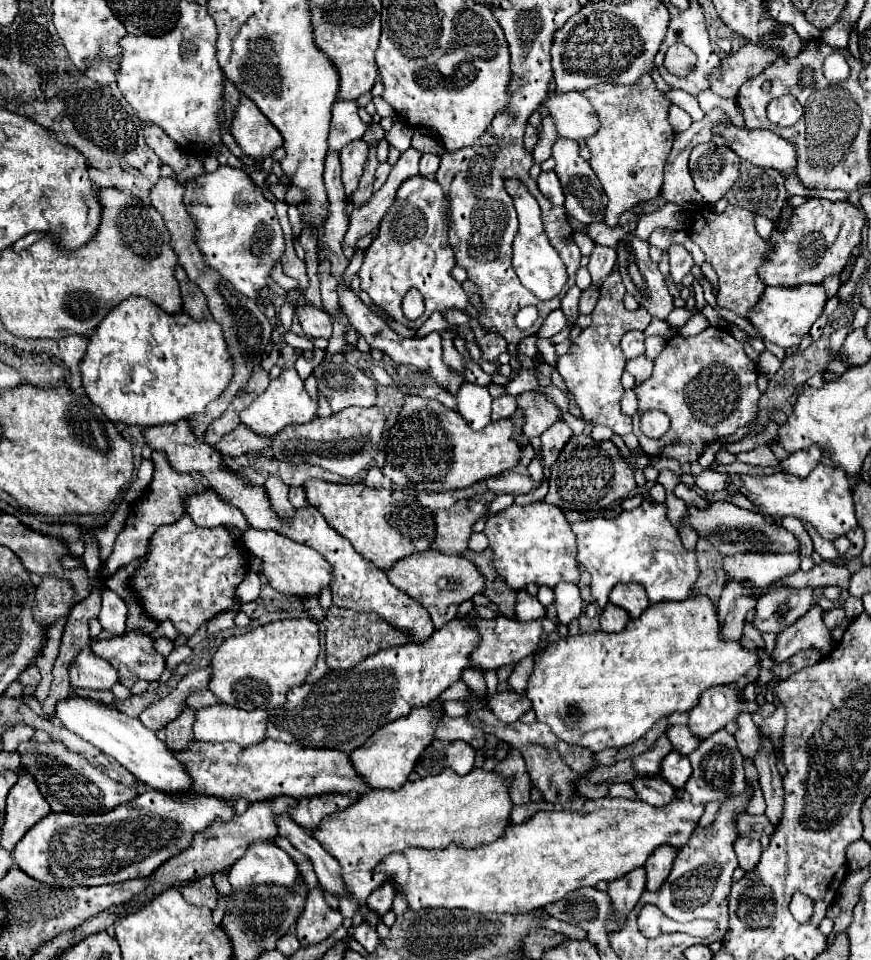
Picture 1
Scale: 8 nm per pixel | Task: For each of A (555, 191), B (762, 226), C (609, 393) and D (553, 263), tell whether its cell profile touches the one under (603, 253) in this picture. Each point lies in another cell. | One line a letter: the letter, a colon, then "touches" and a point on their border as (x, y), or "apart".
A: apart
B: apart
C: touches (606, 277)
D: apart

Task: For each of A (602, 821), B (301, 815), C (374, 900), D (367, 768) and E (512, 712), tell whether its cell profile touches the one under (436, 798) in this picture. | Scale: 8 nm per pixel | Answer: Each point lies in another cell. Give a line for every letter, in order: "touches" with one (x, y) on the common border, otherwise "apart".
A: touches (437, 849)
B: touches (332, 814)
C: touches (374, 889)
D: touches (390, 788)
E: apart

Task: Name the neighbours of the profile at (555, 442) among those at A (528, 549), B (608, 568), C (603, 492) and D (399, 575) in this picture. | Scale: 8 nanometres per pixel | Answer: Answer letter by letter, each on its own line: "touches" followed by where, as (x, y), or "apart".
A: apart
B: apart
C: touches (560, 450)
D: apart

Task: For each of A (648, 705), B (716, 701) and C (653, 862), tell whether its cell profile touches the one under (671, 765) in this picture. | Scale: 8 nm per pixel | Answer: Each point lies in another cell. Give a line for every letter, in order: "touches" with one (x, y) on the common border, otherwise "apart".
A: apart
B: apart
C: apart

